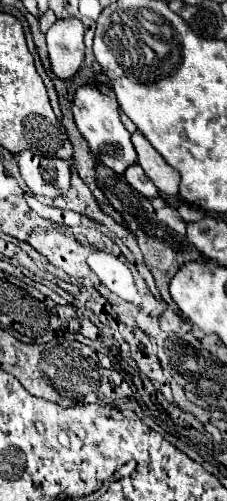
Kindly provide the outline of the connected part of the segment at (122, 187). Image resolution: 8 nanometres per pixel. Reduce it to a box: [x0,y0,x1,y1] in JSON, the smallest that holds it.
[96,164,204,304]

